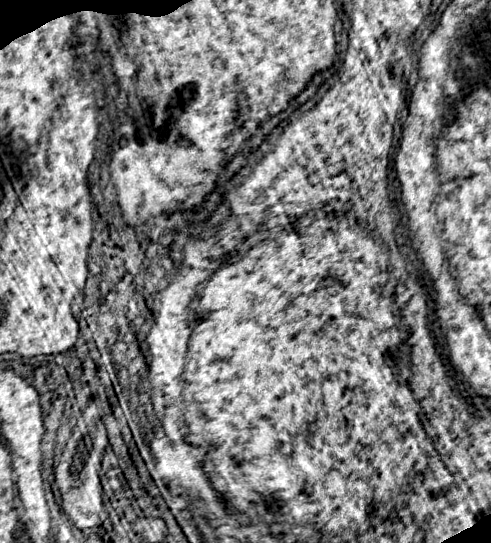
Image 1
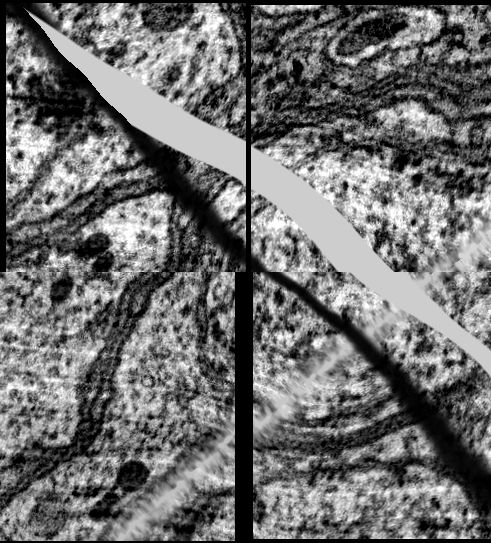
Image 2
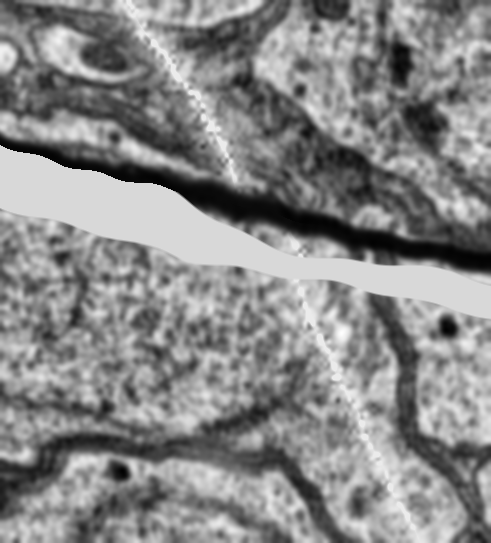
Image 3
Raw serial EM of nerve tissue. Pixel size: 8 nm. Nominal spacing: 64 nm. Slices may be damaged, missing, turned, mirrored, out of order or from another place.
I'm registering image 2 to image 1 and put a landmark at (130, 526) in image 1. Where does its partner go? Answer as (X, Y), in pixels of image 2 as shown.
(458, 58)

